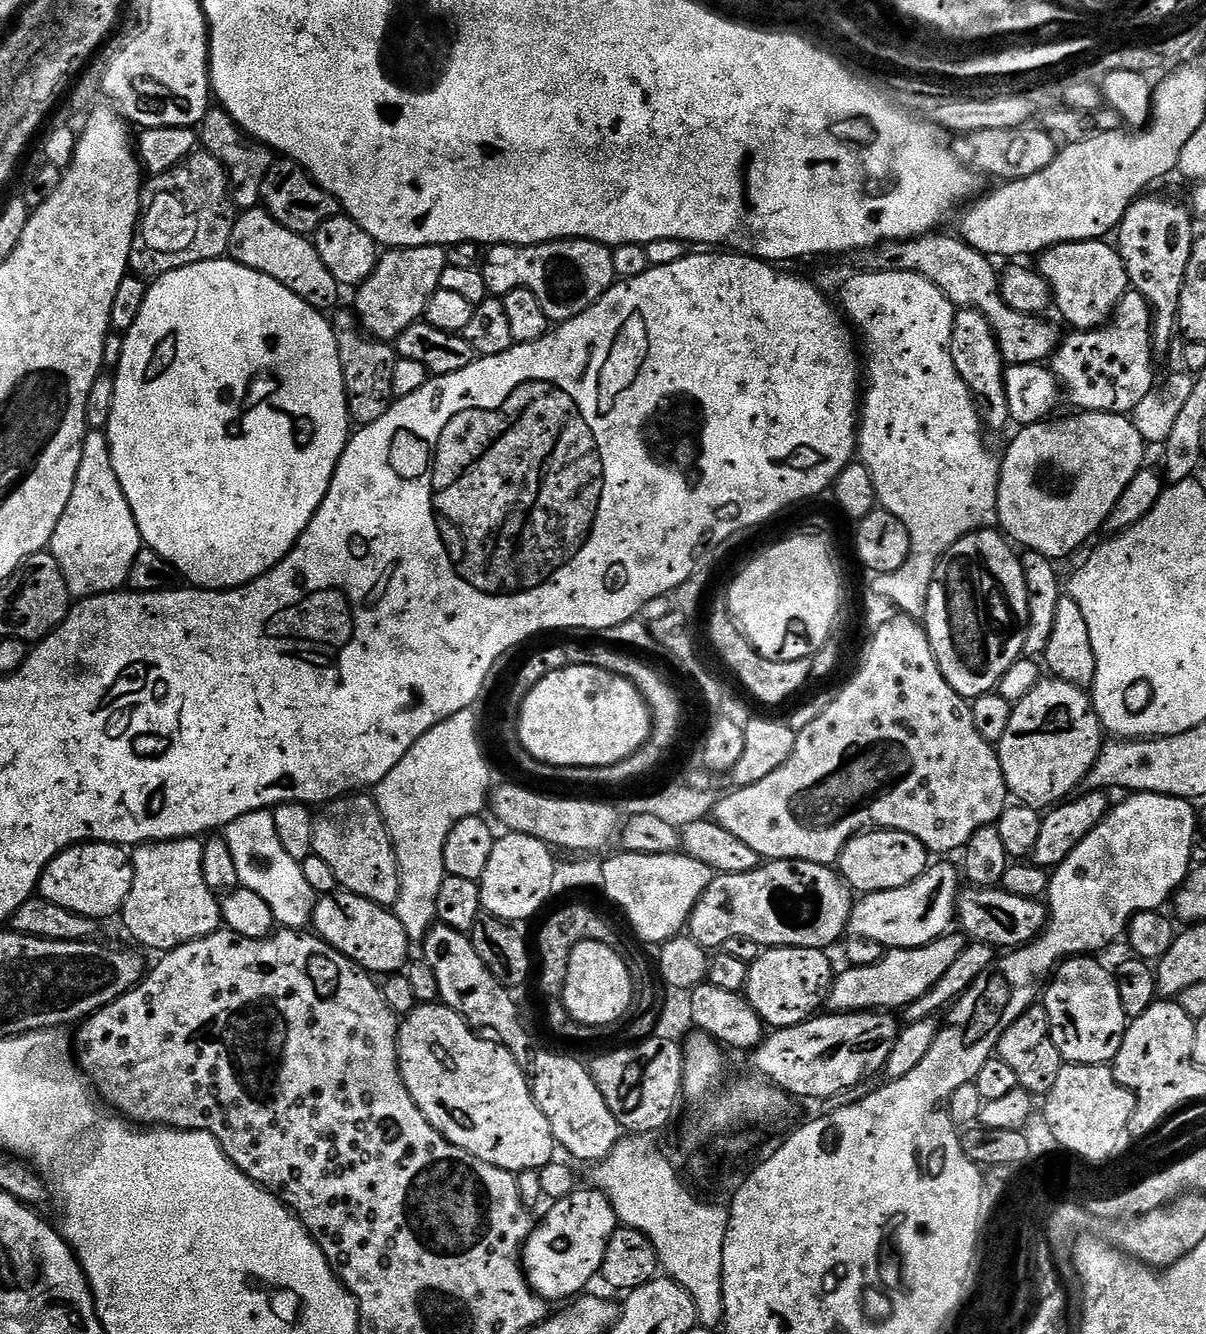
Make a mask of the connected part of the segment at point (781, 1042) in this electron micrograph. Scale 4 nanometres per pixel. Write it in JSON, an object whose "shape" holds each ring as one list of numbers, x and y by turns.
{"shape":[[884,1010,874,1012,832,1012,817,1014,810,1020,789,1028,777,1028,765,1035,764,1041,751,1053,752,1064,761,1072,765,1081,771,1082,789,1097,805,1096,808,1100,824,1100,852,1088,871,1068,887,1065,893,1046,896,1044,898,1027,895,1015]]}

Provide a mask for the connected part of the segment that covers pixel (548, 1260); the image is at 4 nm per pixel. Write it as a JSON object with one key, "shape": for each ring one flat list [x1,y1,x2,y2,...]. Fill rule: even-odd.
{"shape":[[588,1187,589,1189,583,1188,571,1192,566,1198,555,1201,551,1205,552,1209,545,1214,544,1221,541,1224,539,1221,535,1225,531,1238,524,1246,522,1263,528,1282,543,1300,549,1302,555,1302,555,1300,568,1302,579,1297,587,1289,584,1287,595,1276,597,1279,601,1275,606,1258,606,1246,618,1227,616,1211,612,1203,606,1198,606,1194,599,1190,593,1190,591,1187]]}

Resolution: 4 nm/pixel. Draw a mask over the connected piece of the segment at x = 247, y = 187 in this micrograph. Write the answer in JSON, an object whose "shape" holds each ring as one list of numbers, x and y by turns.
{"shape":[[219,106,209,107,204,123,199,125,198,140,203,151,209,152,223,164,224,171,228,174,233,205,240,210,257,207,262,200,262,182,266,182,266,174,270,174,274,159,273,149,252,139,238,126,238,122,234,122,234,118,230,118,228,111]]}

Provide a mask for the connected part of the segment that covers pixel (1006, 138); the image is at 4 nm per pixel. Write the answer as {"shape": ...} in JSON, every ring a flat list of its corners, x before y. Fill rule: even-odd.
{"shape":[[1025,126,1016,129,984,129,961,135,954,144,955,151,969,168,985,177,993,176,996,182,1030,178,1038,170,1046,170,1054,162,1058,151,1056,137,1045,132,1043,127]]}

